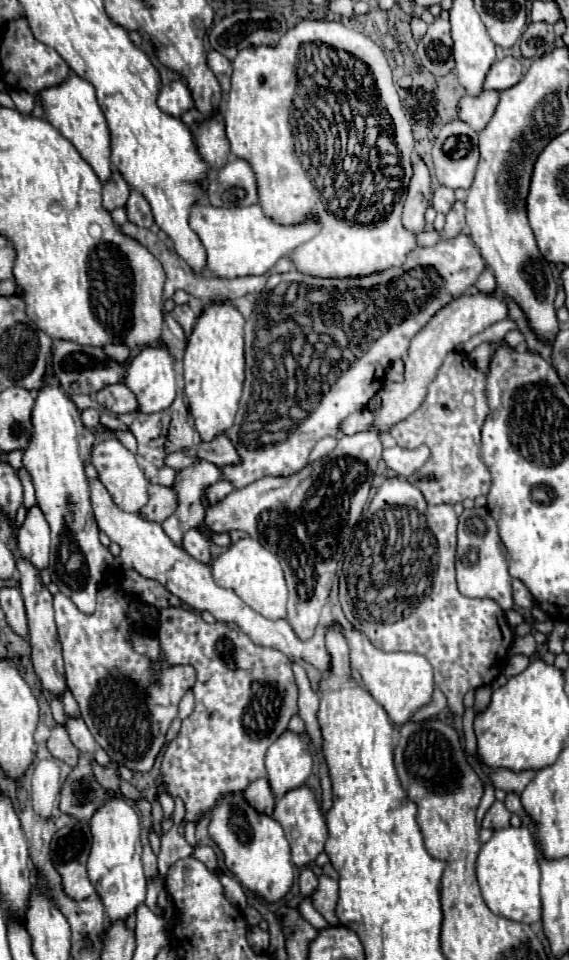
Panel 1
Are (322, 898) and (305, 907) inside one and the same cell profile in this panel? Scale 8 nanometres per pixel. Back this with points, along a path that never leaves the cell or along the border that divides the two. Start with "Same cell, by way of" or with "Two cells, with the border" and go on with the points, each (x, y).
Two cells, with the border (310, 897), (312, 904), (316, 907), (316, 910), (329, 922), (330, 926)

